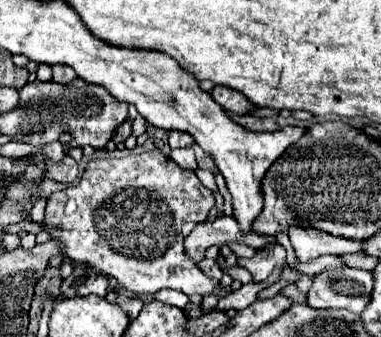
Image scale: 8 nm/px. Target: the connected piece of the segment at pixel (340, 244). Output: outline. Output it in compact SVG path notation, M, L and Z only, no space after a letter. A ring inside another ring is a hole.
M290 227L290 243L294 245L296 257L302 263L308 263L322 255L348 255L362 251L364 241L350 241L346 237L334 237L318 229Z

